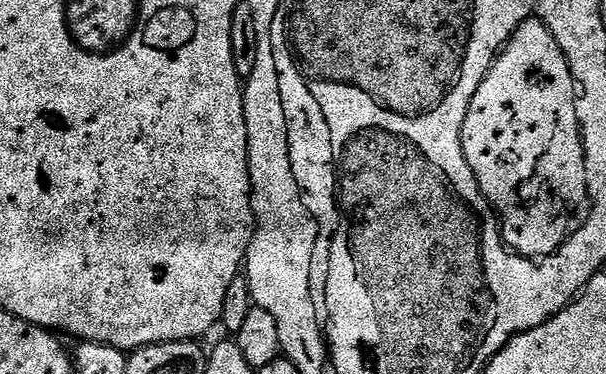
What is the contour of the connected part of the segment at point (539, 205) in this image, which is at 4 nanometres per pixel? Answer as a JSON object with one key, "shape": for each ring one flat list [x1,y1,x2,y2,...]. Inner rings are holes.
{"shape":[[542,21,520,22,494,58,480,87,476,87,462,128,462,150,482,194,500,218,502,240,519,257,550,256,590,218,582,129,576,115,576,82,560,43]]}

